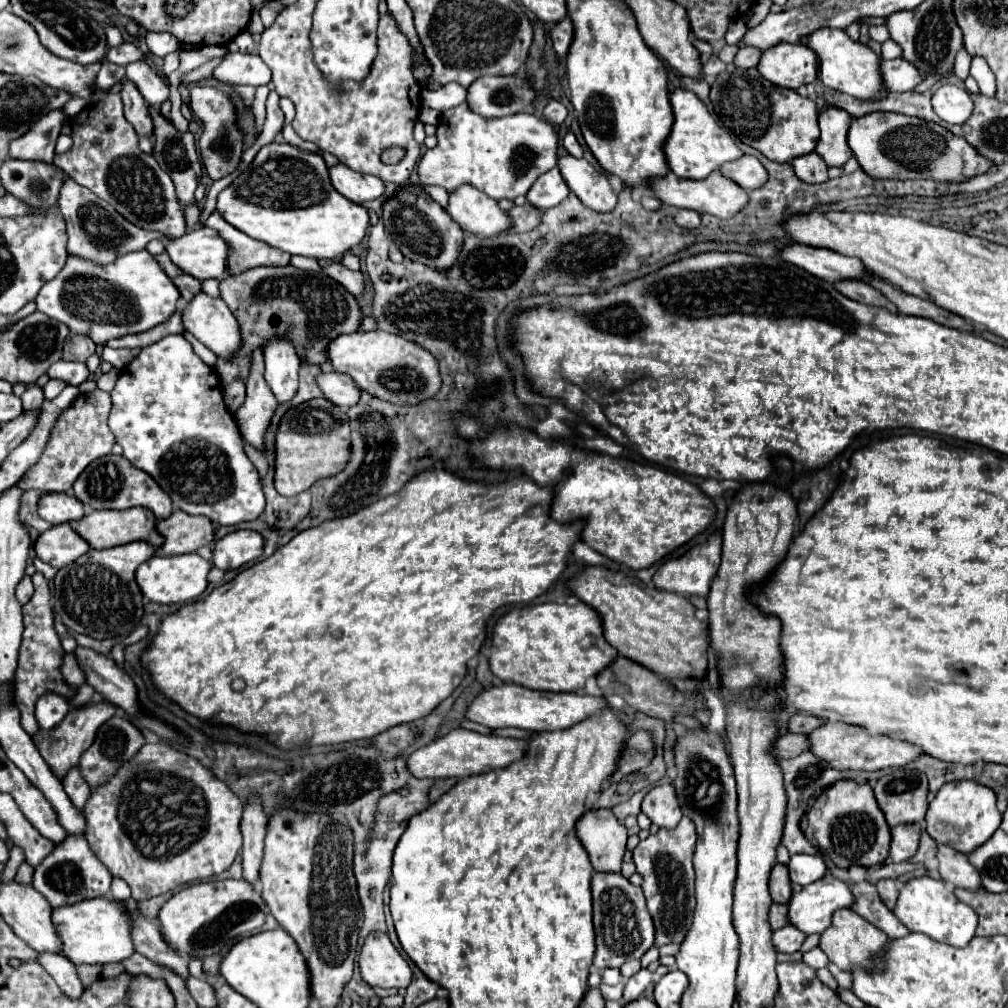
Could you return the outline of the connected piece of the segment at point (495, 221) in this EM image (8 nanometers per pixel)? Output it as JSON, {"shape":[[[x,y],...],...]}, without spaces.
{"shape":[[[460,186],[450,194],[448,212],[460,224],[464,234],[490,238],[510,230],[510,214],[504,212],[496,200],[472,186]]]}

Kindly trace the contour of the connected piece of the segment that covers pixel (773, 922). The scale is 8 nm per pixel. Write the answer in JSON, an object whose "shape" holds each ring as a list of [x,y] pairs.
{"shape":[[[772,904],[770,906],[770,926],[774,928],[774,930],[778,930],[778,928],[784,928],[784,926],[788,926],[790,922],[786,922],[786,904]]]}

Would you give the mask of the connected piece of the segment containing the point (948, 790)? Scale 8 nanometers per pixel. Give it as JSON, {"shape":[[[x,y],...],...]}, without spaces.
{"shape":[[[962,780],[944,784],[936,792],[926,814],[926,832],[936,844],[946,844],[962,854],[970,854],[974,848],[980,848],[986,840],[990,840],[990,836],[998,830],[1000,820],[1002,814],[996,808],[996,794],[988,786]]]}

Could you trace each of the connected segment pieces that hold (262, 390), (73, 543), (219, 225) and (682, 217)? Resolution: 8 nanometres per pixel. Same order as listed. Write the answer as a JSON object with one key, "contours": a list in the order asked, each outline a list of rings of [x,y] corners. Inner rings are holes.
{"contours":[[[[262,350],[254,352],[250,378],[246,382],[246,402],[236,412],[236,424],[244,436],[244,440],[254,446],[258,452],[266,454],[264,436],[272,422],[272,416],[278,408],[278,402],[264,382],[264,358]]],[[[58,524],[38,536],[38,540],[34,542],[34,550],[42,562],[58,570],[86,554],[90,546],[68,524]]],[[[216,210],[208,216],[204,226],[218,230],[220,236],[228,242],[228,246],[232,250],[230,264],[228,264],[230,274],[240,274],[254,266],[286,266],[286,264],[290,264],[290,254],[242,234],[234,226],[226,224],[226,220],[222,220],[220,212],[216,212]]],[[[678,210],[674,216],[674,222],[682,228],[696,228],[700,226],[700,214],[694,210]]]]}

